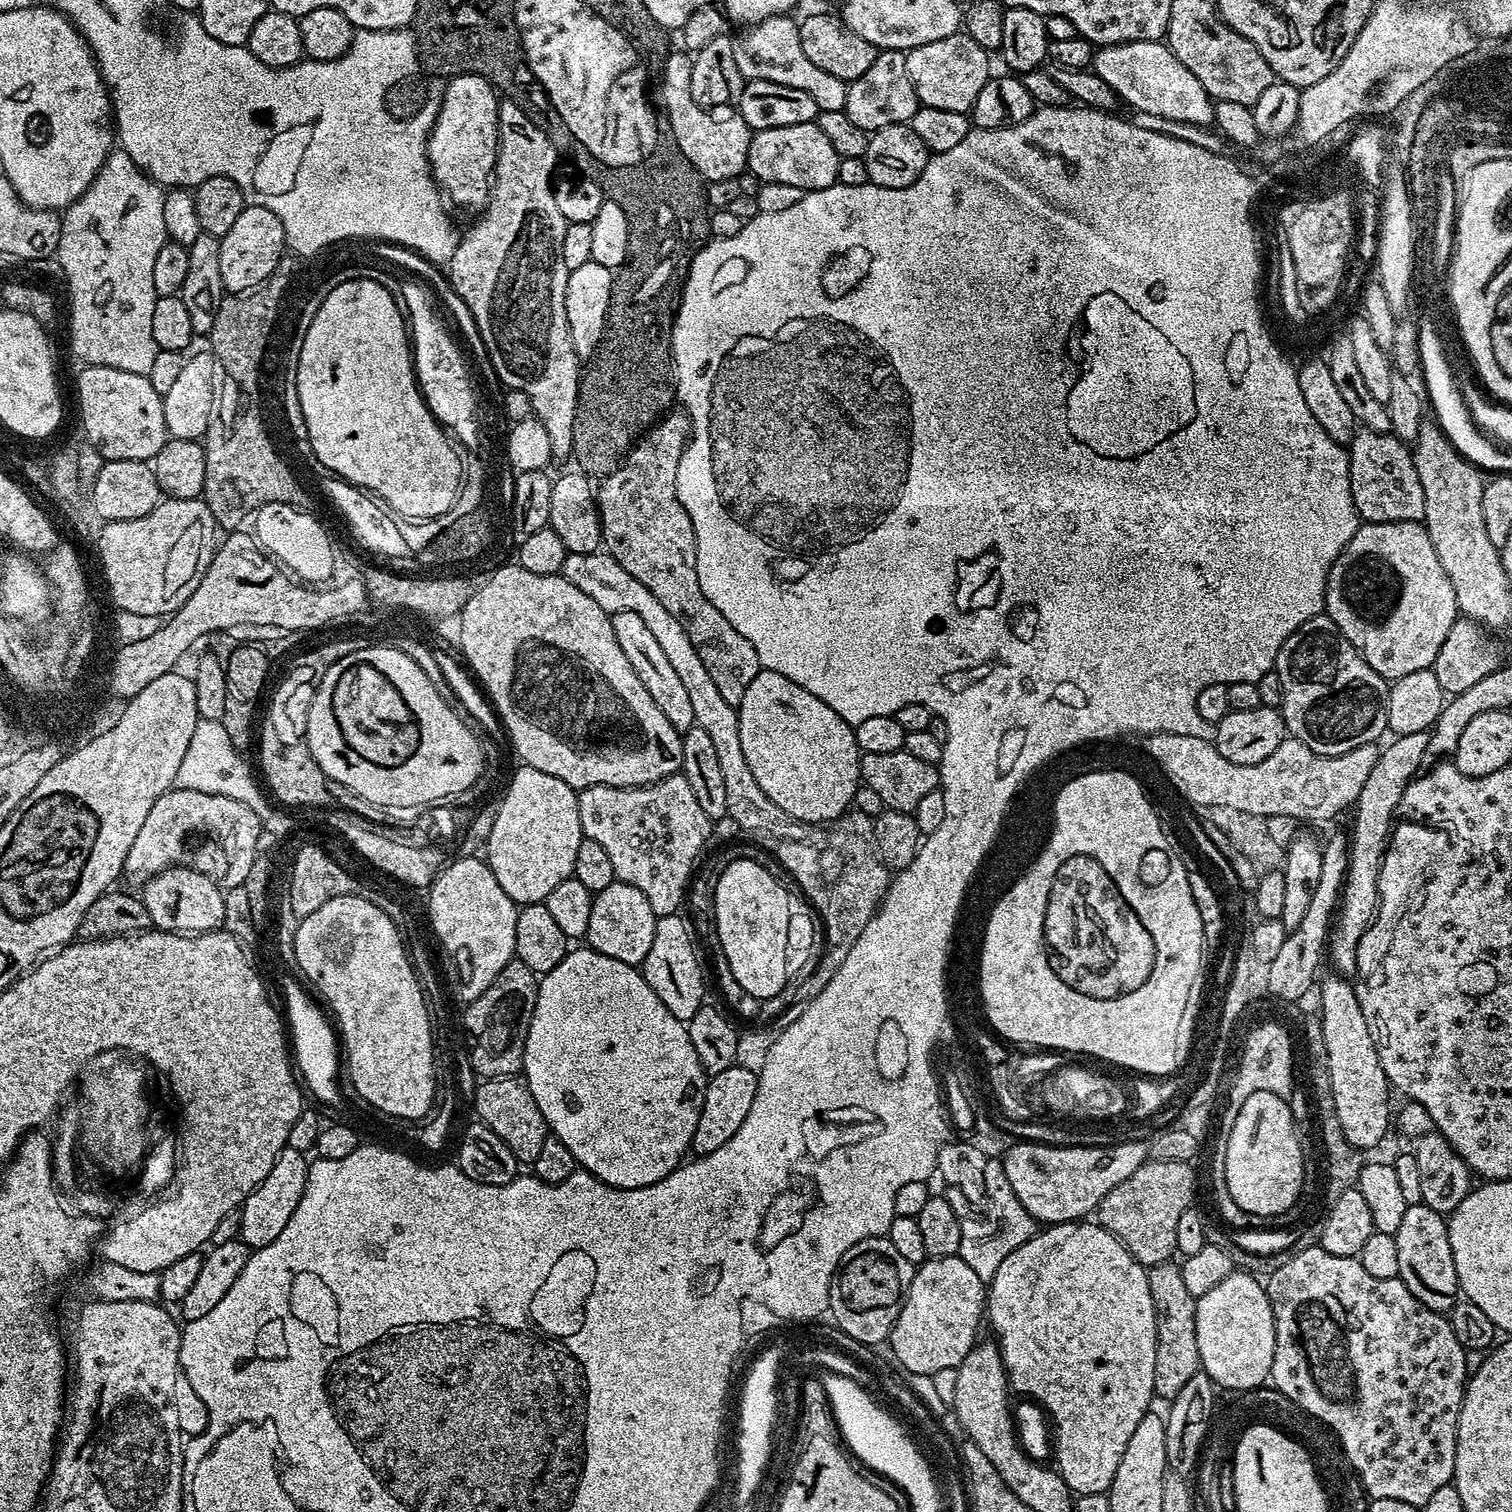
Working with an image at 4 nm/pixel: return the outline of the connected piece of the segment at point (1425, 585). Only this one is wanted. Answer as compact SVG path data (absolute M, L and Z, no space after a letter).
M1418 520L1361 523L1330 570L1324 612L1360 651L1362 659L1389 682L1406 678L1406 674L1414 674L1414 670L1431 668L1438 658L1438 650L1442 650L1442 642L1446 642L1446 634L1450 634L1450 626L1454 626L1458 618L1454 586L1450 586L1450 578L1446 578L1446 570L1442 570L1442 562L1438 562L1438 550L1434 550L1427 528Z

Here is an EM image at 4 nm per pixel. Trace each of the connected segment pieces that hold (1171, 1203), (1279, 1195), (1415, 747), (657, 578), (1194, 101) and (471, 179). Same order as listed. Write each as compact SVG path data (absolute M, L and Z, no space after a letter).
M1149 1159L1140 1169L1134 1170L1122 1186L1114 1186L1106 1198L1102 1198L1098 1209L1098 1222L1110 1235L1123 1242L1128 1247L1130 1255L1139 1264L1151 1266L1166 1264L1173 1259L1176 1252L1176 1235L1178 1234L1178 1218L1182 1218L1185 1210L1193 1207L1196 1196L1196 1176L1192 1173L1193 1165L1182 1162L1162 1162Z
M1272 1093L1250 1094L1250 1098L1246 1099L1238 1116L1234 1118L1233 1128L1226 1142L1226 1152L1222 1157L1225 1160L1226 1186L1230 1188L1231 1197L1242 1210L1259 1218L1267 1218L1296 1206L1303 1186L1304 1168L1300 1140L1296 1134L1289 1101Z
M1428 732L1397 736L1380 748L1378 762L1374 762L1374 770L1370 770L1362 794L1358 794L1354 805L1356 817L1350 829L1350 849L1348 851L1348 873L1344 877L1343 891L1340 894L1338 911L1331 925L1330 939L1326 945L1326 960L1332 963L1337 973L1344 978L1356 975L1356 959L1358 958L1358 942L1362 934L1372 923L1376 915L1376 905L1380 902L1378 894L1378 878L1384 861L1384 851L1388 849L1388 837L1392 834L1394 819L1397 815L1402 794L1411 780L1415 780L1423 765L1423 754L1429 740Z
M668 414L655 426L648 429L632 446L631 452L624 457L619 468L599 481L595 489L596 503L600 510L600 535L603 547L614 557L678 622L682 622L682 630L690 634L690 642L694 642L694 650L698 650L698 658L706 665L706 671L714 686L718 686L718 694L726 698L733 706L742 702L742 694L746 694L746 686L754 682L754 678L762 671L758 662L758 654L754 654L754 646L726 622L726 618L706 598L702 586L698 586L698 570L696 569L696 539L690 514L682 506L676 493L678 464L684 453L684 445L690 439L690 425L684 414L672 416Z
M1143 40L1129 44L1109 44L1101 47L1094 56L1094 71L1106 86L1116 92L1136 112L1158 114L1158 118L1170 118L1174 122L1211 125L1214 120L1214 101L1208 91L1174 58L1167 43L1159 40Z
M453 76L445 84L448 85L442 88L440 110L428 136L428 165L451 203L453 200L456 204L479 209L487 201L496 171L500 100L491 82L481 76Z

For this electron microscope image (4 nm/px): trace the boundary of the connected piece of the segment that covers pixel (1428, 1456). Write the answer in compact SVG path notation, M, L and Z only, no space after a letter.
M1319 1246L1299 1250L1295 1255L1289 1260L1285 1259L1281 1268L1271 1272L1266 1280L1266 1291L1274 1314L1276 1331L1271 1387L1292 1400L1301 1411L1308 1413L1332 1430L1354 1472L1360 1476L1364 1491L1372 1500L1397 1500L1423 1506L1426 1502L1430 1502L1430 1494L1434 1494L1434 1490L1453 1483L1458 1418L1470 1375L1469 1353L1458 1342L1458 1338L1454 1338L1454 1330L1450 1326L1447 1315L1422 1306L1418 1298L1410 1294L1410 1290L1399 1278L1373 1278L1366 1271L1366 1266L1362 1266L1359 1258L1330 1254Z

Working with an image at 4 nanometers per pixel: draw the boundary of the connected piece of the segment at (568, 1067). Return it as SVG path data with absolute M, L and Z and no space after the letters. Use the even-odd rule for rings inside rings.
M576 946L566 953L562 958L562 962L558 962L558 966L554 966L554 970L543 973L542 986L538 987L538 998L534 1006L534 1014L530 1018L530 1030L526 1034L526 1042L530 1046L531 1060L523 1073L523 1078L530 1086L530 1094L534 1094L534 1102L538 1102L538 1110L542 1110L542 1118L546 1118L551 1135L558 1137L566 1144L567 1149L570 1150L570 1153L576 1159L577 1165L583 1171L588 1172L592 1176L597 1176L603 1184L609 1184L615 1188L650 1186L654 1182L666 1178L666 1174L670 1174L675 1168L680 1167L682 1161L689 1155L692 1139L694 1138L694 1130L698 1130L698 1118L702 1114L704 1091L708 1085L709 1077L704 1071L702 1062L698 1062L698 1053L694 1050L694 1042L690 1042L690 1034L685 1021L674 1018L674 1014L670 1014L670 1010L666 1010L666 1006L662 1006L659 1003L658 994L654 994L650 990L650 986L644 983L644 974L639 967L626 962L618 962L618 958L606 958L606 954L596 952L593 948ZM655 1064L656 1092L654 1089L648 1088L645 1090L644 1096L632 1096L629 1100L624 1100L621 1104L614 1105L613 1108L608 1104L602 1105L601 1108L588 1108L592 1104L590 1097L584 1096L579 1100L575 1096L576 1088L572 1083L575 1082L576 1076L589 1076L590 1079L597 1080L600 1084L628 1084L632 1080L632 1072L634 1075L640 1076L643 1074L644 1068L652 1068ZM552 1067L561 1067L561 1076L556 1072L552 1072ZM559 1080L564 1083L561 1088L556 1085Z

